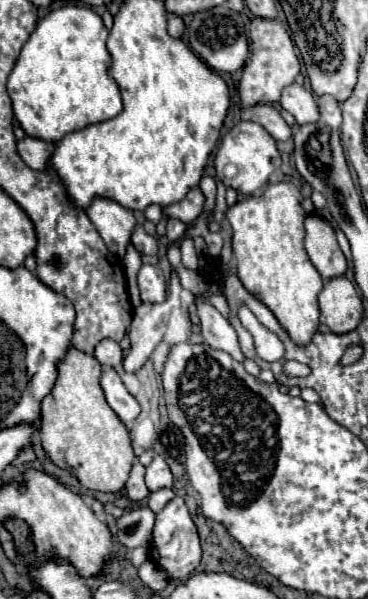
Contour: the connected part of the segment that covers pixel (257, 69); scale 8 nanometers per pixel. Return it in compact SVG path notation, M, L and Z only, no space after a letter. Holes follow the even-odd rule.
M253 18L249 24L249 60L243 66L243 76L239 80L239 98L245 108L255 104L273 104L279 102L281 90L295 82L295 76L301 70L301 62L295 54L289 32L279 20ZM253 38L253 42L251 42Z

